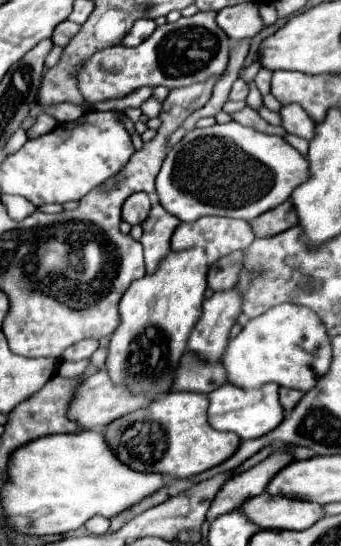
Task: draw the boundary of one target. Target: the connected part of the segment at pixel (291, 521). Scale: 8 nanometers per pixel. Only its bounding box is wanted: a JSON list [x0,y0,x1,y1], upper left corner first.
[238,494,322,530]

